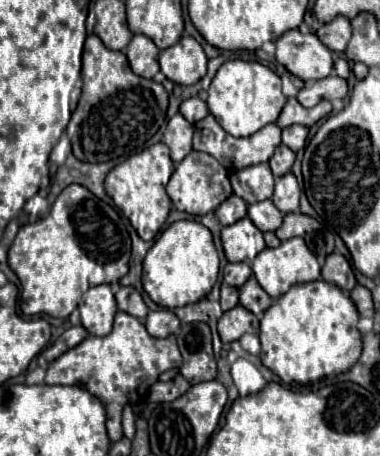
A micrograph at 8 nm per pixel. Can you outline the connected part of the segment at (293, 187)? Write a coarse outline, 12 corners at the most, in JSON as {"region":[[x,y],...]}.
{"region":[[292,172],[276,178],[272,202],[282,214],[298,212],[300,188]]}

